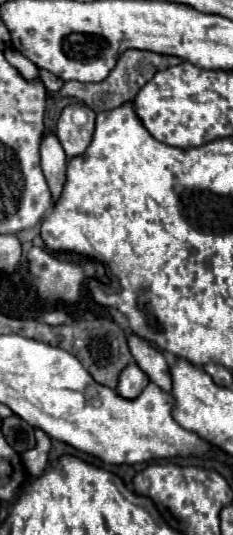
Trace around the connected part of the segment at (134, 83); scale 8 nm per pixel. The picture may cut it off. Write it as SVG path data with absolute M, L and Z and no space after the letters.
M128 49L118 57L116 67L110 71L110 75L100 81L100 83L80 83L80 81L66 81L64 87L56 93L56 95L68 95L68 97L76 97L78 101L86 103L94 113L102 113L102 111L110 111L114 107L120 107L122 103L134 101L134 97L138 95L138 91L154 77L154 73L164 71L170 65L178 65L182 59L174 57L174 55L160 55L160 53L152 53L152 51L140 51L140 49Z

